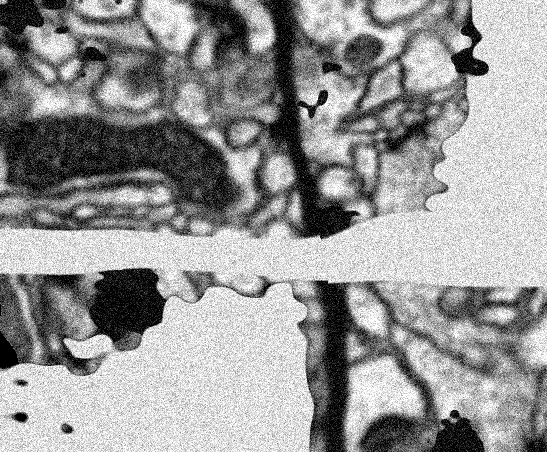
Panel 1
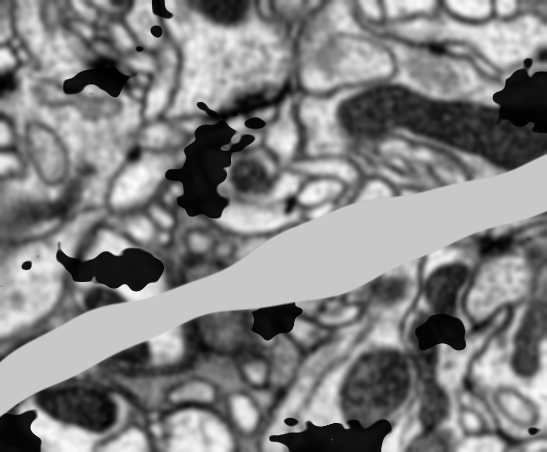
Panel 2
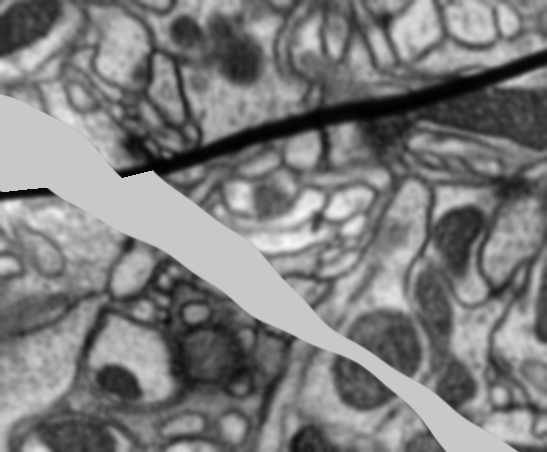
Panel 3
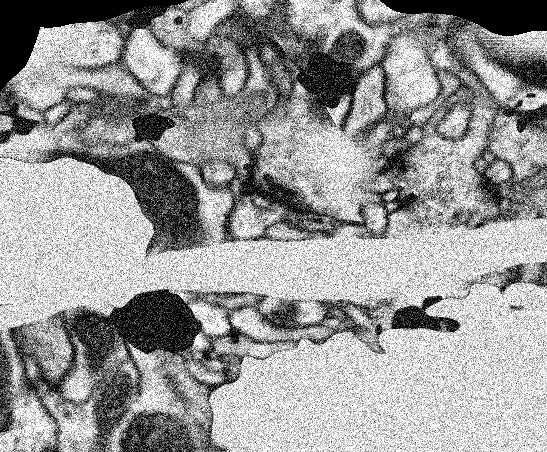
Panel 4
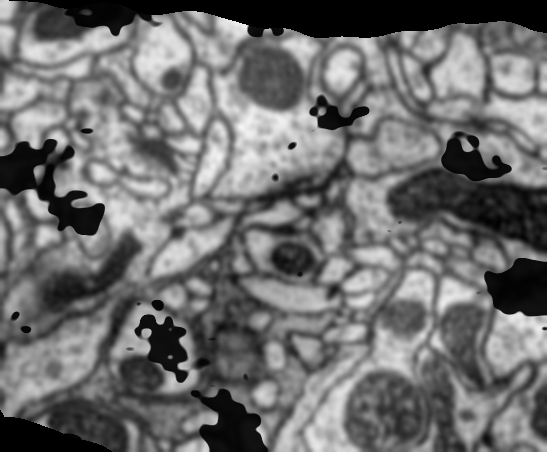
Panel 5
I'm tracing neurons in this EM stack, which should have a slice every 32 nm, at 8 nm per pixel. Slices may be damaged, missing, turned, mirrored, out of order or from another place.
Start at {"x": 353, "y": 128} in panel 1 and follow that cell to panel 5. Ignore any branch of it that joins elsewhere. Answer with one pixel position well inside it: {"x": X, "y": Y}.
{"x": 186, "y": 143}

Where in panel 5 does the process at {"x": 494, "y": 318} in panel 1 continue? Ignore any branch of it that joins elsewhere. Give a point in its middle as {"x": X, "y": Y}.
{"x": 46, "y": 236}

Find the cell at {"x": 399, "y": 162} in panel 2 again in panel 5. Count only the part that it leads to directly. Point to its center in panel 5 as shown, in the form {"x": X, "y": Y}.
{"x": 435, "y": 247}

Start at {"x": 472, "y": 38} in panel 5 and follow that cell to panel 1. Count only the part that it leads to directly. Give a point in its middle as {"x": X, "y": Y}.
{"x": 172, "y": 22}

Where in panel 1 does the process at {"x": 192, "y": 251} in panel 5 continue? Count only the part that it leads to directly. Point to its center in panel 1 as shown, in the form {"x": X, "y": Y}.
{"x": 369, "y": 312}

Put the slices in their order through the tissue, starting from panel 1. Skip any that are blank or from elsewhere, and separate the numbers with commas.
1, 4, 3, 2, 5

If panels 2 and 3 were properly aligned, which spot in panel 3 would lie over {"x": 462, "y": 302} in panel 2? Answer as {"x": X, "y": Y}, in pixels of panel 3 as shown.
{"x": 476, "y": 258}

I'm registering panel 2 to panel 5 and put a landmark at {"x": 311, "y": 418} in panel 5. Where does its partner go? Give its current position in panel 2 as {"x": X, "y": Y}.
{"x": 305, "y": 401}

